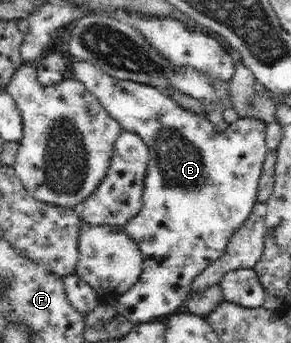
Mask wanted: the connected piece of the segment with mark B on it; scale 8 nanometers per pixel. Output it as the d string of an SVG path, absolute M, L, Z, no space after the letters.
M75 58L71 61L71 69L69 69L69 71L69 77L74 77L83 82L85 87L99 100L99 103L105 108L105 111L121 124L123 130L137 133L142 139L143 145L149 148L150 159L148 171L144 178L141 212L136 217L133 217L133 220L130 220L125 227L126 233L137 242L137 245L142 251L144 257L142 272L139 281L133 285L133 288L118 297L115 309L136 324L147 323L154 317L169 316L178 313L184 308L185 302L193 293L194 277L197 277L205 268L209 267L209 264L213 263L213 261L225 253L225 247L227 247L227 243L229 243L229 238L237 232L237 229L240 229L245 224L245 221L248 221L249 215L253 212L253 205L258 202L258 184L261 182L260 176L268 153L268 148L265 146L265 122L251 116L247 116L246 118L238 117L230 124L225 124L223 129L217 130L217 127L211 123L211 120L207 118L205 114L201 115L183 109L173 98L167 95L167 93L151 85L111 77L96 65L91 65L87 61L79 61Z

